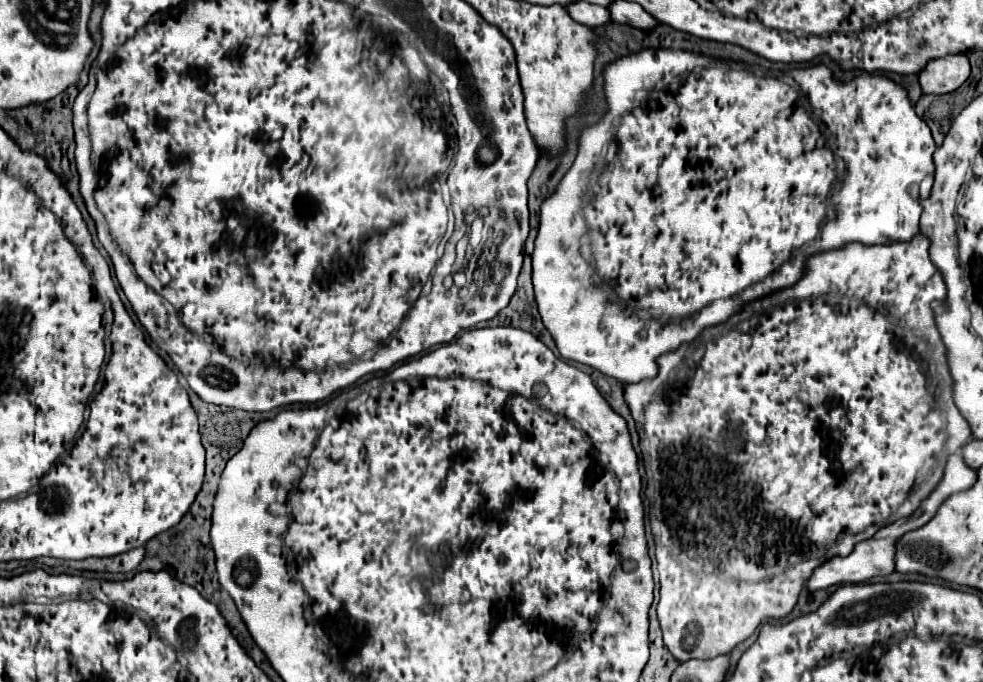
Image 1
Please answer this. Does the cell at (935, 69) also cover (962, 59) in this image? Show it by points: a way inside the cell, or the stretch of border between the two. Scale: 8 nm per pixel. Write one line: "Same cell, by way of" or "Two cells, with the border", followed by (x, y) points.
Same cell, by way of (948, 61)

